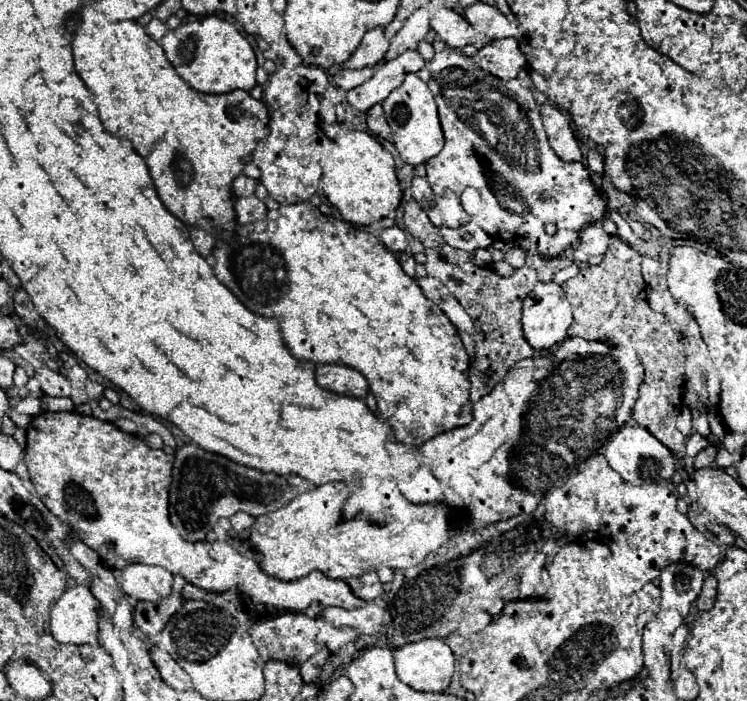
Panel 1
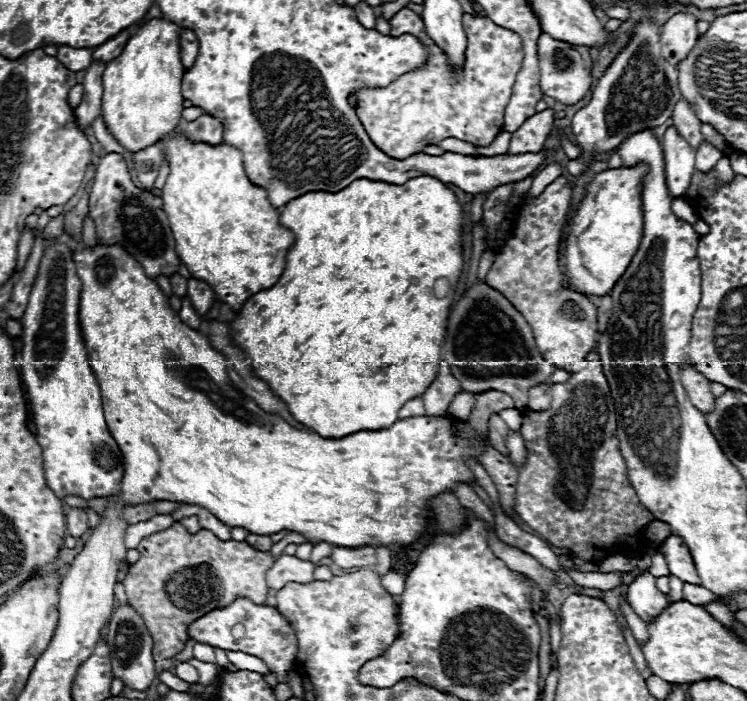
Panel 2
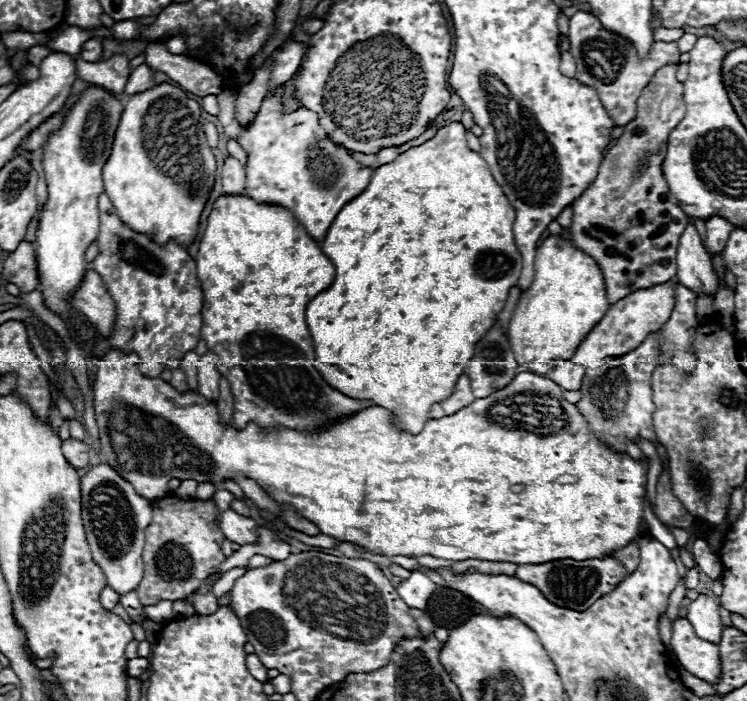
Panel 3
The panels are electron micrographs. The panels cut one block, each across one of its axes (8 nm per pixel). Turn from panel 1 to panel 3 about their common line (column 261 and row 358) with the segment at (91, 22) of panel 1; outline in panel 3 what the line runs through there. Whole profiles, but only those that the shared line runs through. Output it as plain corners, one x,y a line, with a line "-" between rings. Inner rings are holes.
108,352
102,356
98,370
96,370
96,382
92,388
94,394
94,412
96,412
96,424
100,430
100,444
102,444
102,460
108,466
114,466
126,482
138,490
148,500
164,498
168,494
168,480
180,478
180,480
194,480
194,482
210,482
214,486
220,486
224,480
234,480
238,476
254,480
268,498
272,498
280,508
282,506
294,506
298,516
314,522
322,534
336,538
340,542
350,542
360,548
364,548
370,554
382,554
382,556
436,556
446,558
454,562
462,560
488,560
488,562
512,562
518,566
524,564
542,564
558,558
572,558
572,560
588,560
588,558
602,558
608,556
612,550
626,546
630,540
638,536
638,526
644,522
642,518
642,504
646,494
646,470
648,464
634,462
628,454
614,454
612,450
604,448
594,434
590,434
588,424
578,414
574,404
566,402
560,394
562,388
558,388
552,380
538,376
534,372
520,372
506,388
486,396
476,398
470,406
442,418
432,418
424,424
422,432
412,436
406,432
398,432
394,426
390,426
390,414
382,406
370,404
362,410
358,410
352,416
346,416
334,424
328,424
312,434
280,428
280,430
268,430
262,432
260,426
254,422
248,422
242,430
236,430
232,424
222,426
218,416
216,402
206,400
198,390
178,392
172,388
172,384
164,382
162,378
148,378
144,376
136,366
134,354
122,354
122,352

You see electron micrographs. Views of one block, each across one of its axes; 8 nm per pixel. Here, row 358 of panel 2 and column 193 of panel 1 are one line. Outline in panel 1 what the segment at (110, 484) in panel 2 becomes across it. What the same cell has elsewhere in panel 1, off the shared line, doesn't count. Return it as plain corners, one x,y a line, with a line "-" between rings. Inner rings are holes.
208,16
200,24
184,22
178,30
168,30
162,38
162,48
168,62
184,78
186,84
200,92
218,94
234,88
250,90
254,86
256,54
238,32
238,28
218,16

